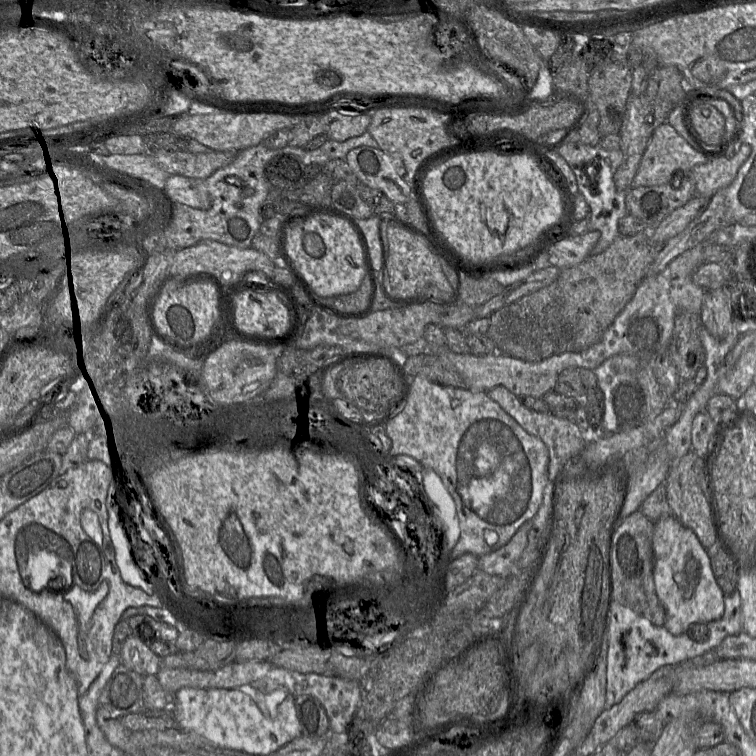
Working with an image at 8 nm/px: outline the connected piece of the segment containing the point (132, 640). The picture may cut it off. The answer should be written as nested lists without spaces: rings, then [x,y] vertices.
[[[133,634],[125,639],[120,660],[127,668],[141,675],[156,675],[160,669],[160,658]]]

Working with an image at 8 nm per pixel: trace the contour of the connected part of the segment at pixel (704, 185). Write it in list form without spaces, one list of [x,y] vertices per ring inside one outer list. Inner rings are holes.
[[[740,139],[731,141],[729,148],[724,156],[707,159],[706,163],[699,164],[692,169],[692,176],[699,195],[710,199],[717,192],[725,189],[732,184],[738,174],[740,166],[745,163],[751,154],[751,147],[742,143]]]

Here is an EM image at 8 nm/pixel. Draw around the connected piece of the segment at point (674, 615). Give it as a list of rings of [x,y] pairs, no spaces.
[[[669,515],[654,522],[652,545],[655,589],[666,611],[663,626],[671,634],[680,635],[696,623],[720,619],[725,593],[715,579],[707,550],[694,532]]]

